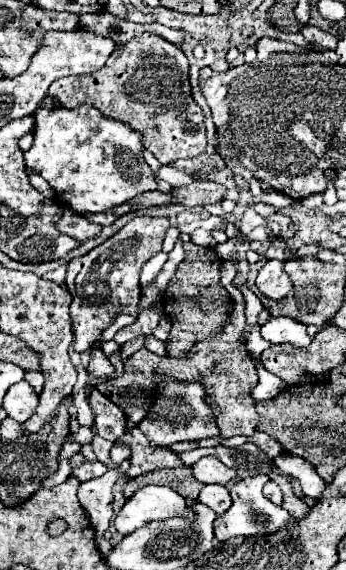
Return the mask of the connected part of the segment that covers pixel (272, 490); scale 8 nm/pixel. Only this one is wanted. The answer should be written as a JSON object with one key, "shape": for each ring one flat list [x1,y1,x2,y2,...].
{"shape":[[268,482,266,486,264,486,264,496,270,500,270,502,274,502,274,504,282,504,282,492,280,492,280,486,276,484,276,482]]}

